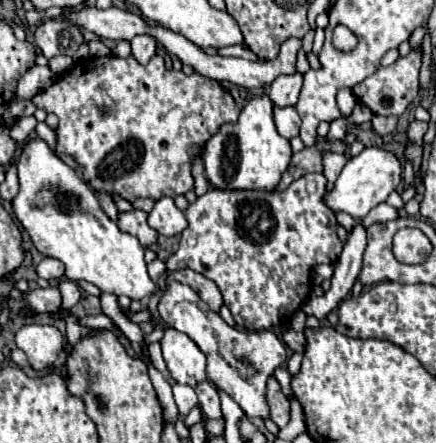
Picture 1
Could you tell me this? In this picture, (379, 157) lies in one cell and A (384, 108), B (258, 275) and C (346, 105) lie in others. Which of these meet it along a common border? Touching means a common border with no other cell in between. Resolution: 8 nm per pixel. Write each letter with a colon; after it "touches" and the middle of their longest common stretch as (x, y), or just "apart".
A: apart
B: touches (326, 204)
C: apart

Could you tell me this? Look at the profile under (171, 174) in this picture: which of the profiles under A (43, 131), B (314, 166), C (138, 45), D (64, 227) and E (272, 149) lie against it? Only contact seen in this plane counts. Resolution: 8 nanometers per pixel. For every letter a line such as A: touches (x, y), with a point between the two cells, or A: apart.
A: touches (55, 140)
B: apart
C: touches (141, 62)
D: touches (86, 183)
E: touches (218, 130)

